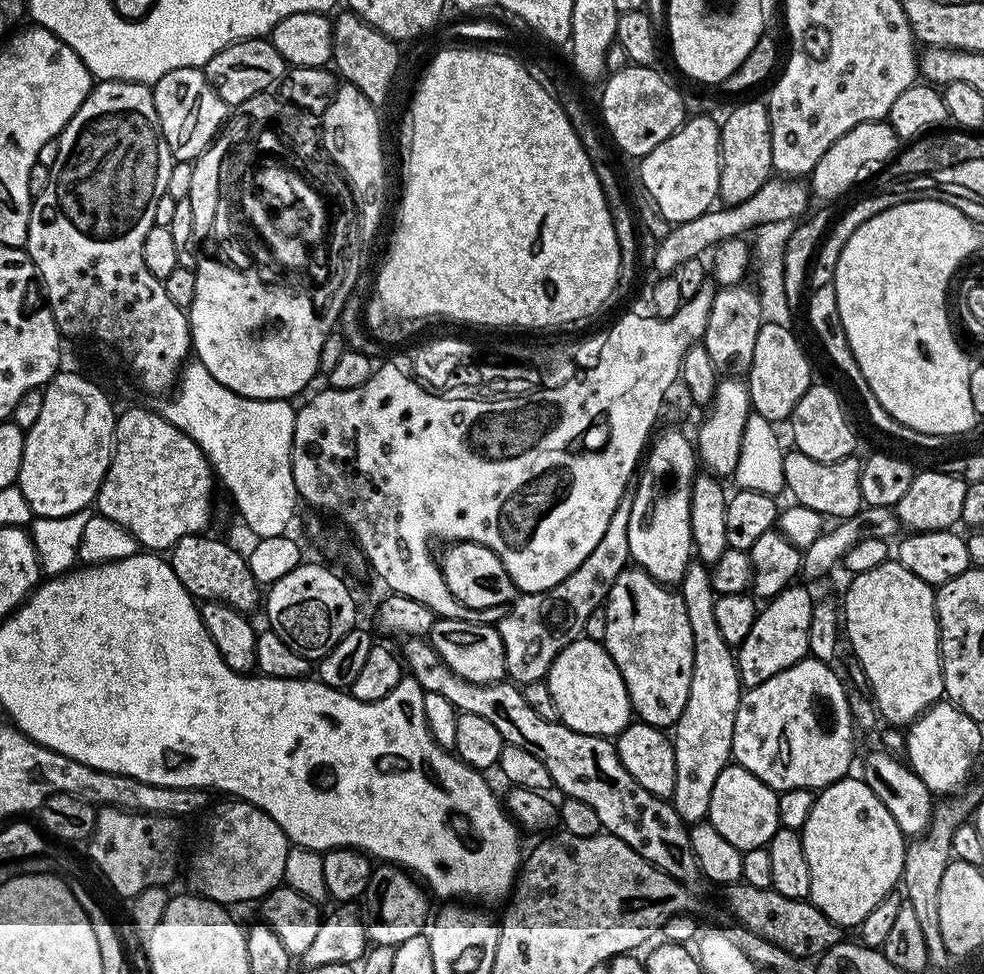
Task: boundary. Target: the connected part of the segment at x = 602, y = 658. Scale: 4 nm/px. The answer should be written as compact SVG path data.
M581 638L570 642L570 646L554 658L546 679L550 698L554 698L554 706L558 706L559 723L570 730L615 738L633 719L626 682L622 682L622 674L618 666L614 666L614 658L610 658L599 640Z

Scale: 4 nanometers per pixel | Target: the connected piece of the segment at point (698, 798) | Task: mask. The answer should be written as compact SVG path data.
M689 563L686 574L680 579L678 591L684 599L686 618L690 618L690 638L694 638L694 666L690 674L690 698L686 698L686 710L678 718L671 737L674 790L670 802L684 823L691 826L707 817L714 781L732 760L734 718L738 714L742 685L733 645L722 638L722 630L718 630L718 621L714 618L714 602L718 593L712 589L709 565Z

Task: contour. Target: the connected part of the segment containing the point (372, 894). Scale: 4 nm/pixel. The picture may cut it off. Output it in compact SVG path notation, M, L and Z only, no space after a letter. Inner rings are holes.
M395 866L373 867L368 888L362 897L364 932L369 941L395 948L397 944L421 935L430 920L428 900L429 893L404 869Z

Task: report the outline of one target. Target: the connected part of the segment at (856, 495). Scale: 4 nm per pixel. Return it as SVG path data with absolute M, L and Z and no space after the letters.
M795 450L785 451L784 454L784 486L790 493L792 500L810 510L817 511L825 518L839 518L849 520L858 514L864 499L860 485L861 461L855 455L846 457L838 462L814 462L814 458L806 458L806 454Z

